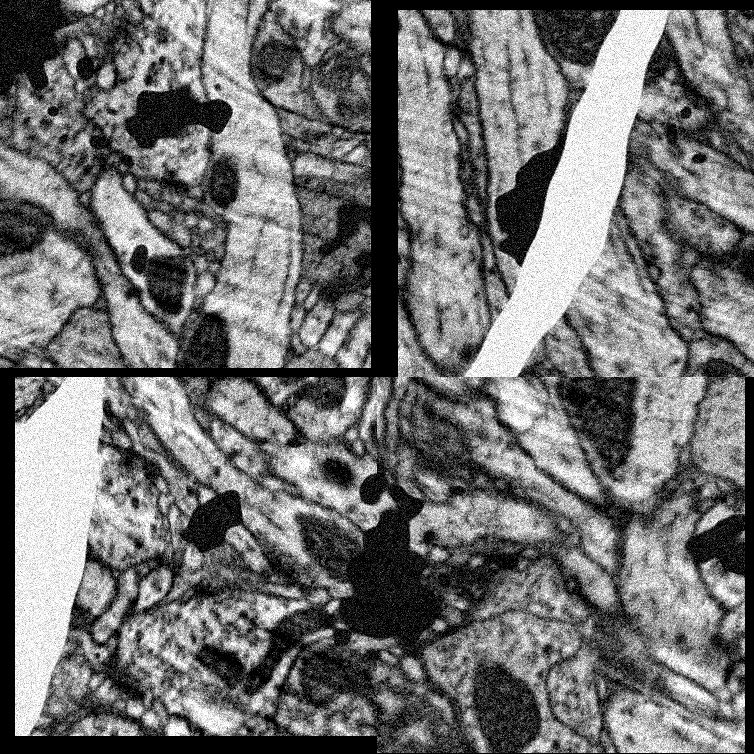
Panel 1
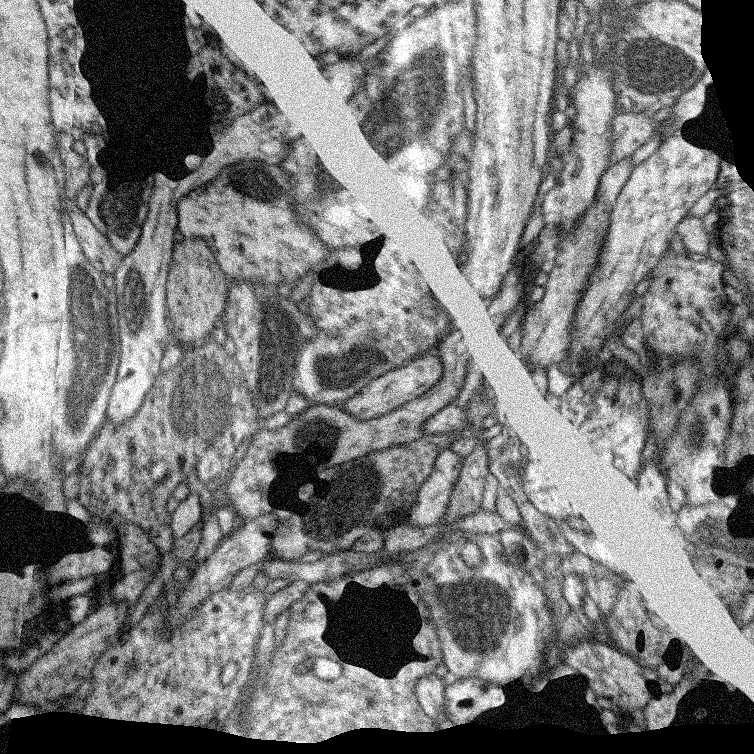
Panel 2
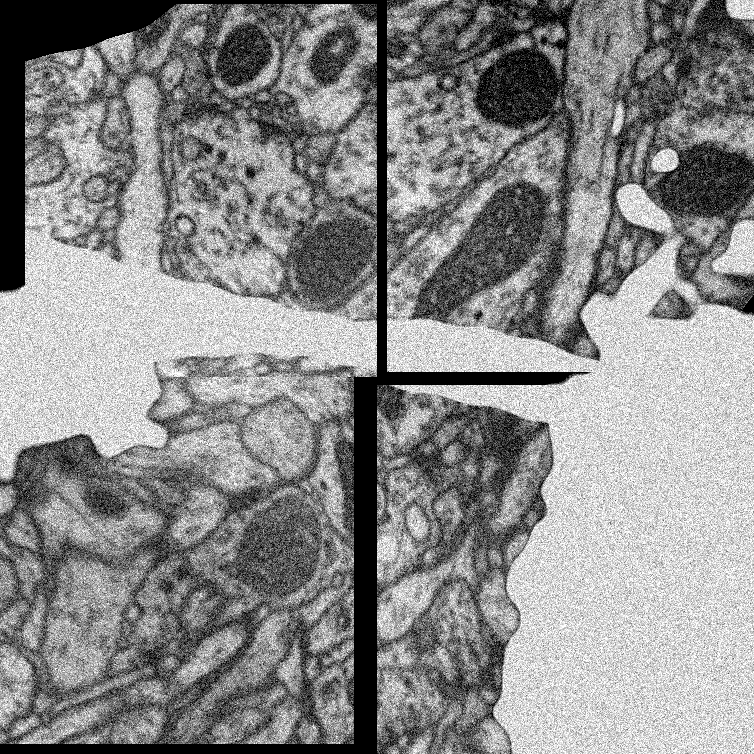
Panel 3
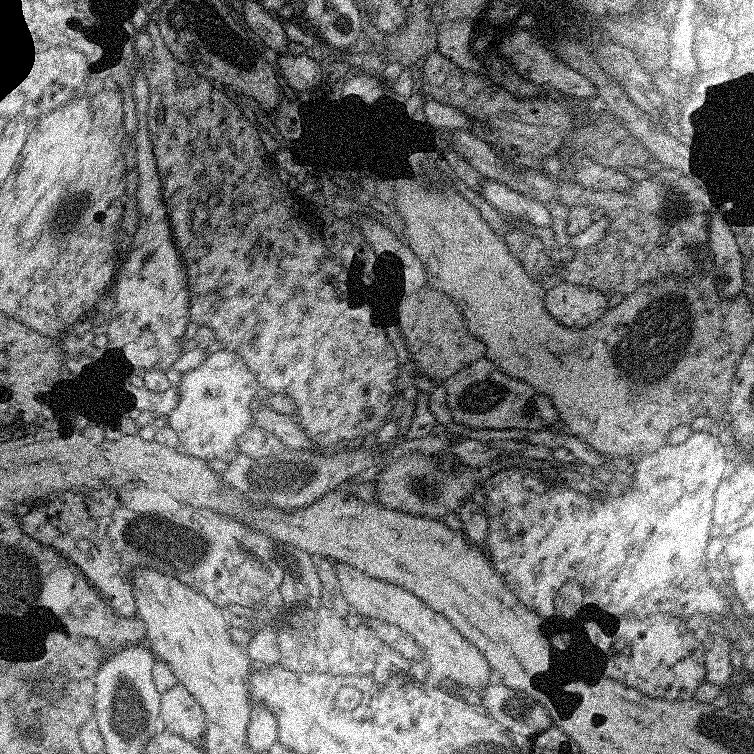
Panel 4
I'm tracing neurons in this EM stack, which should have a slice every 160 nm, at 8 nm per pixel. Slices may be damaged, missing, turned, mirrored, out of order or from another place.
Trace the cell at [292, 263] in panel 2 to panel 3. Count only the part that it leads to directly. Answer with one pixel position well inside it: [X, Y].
[317, 386]

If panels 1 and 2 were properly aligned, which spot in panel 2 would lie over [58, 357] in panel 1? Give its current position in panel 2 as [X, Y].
[213, 305]

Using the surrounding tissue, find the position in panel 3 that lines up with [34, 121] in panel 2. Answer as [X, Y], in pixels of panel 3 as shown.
[151, 220]

